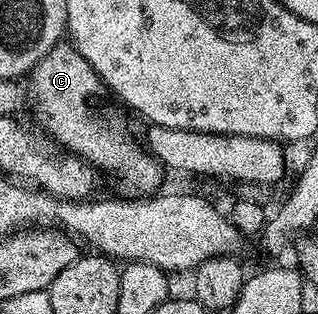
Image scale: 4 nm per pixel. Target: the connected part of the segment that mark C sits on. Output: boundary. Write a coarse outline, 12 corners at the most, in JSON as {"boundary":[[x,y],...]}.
{"boundary":[[58,43],[28,74],[48,136],[122,198],[162,188],[161,162],[129,134],[101,77]]}

